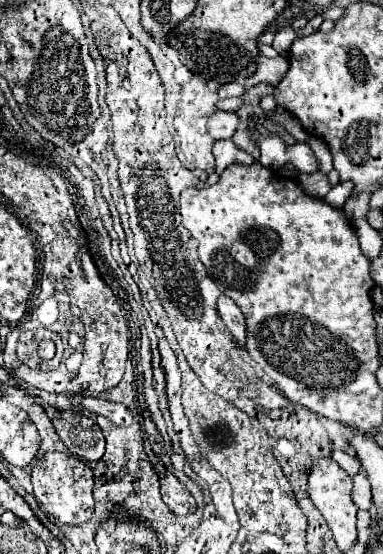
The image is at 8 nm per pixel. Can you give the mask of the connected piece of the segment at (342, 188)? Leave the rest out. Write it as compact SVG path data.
M347 180L347 182L337 182L337 184L329 190L329 194L325 196L325 200L327 200L331 206L341 208L341 206L345 204L345 200L351 196L351 192L353 192L353 186L351 186L349 180Z

